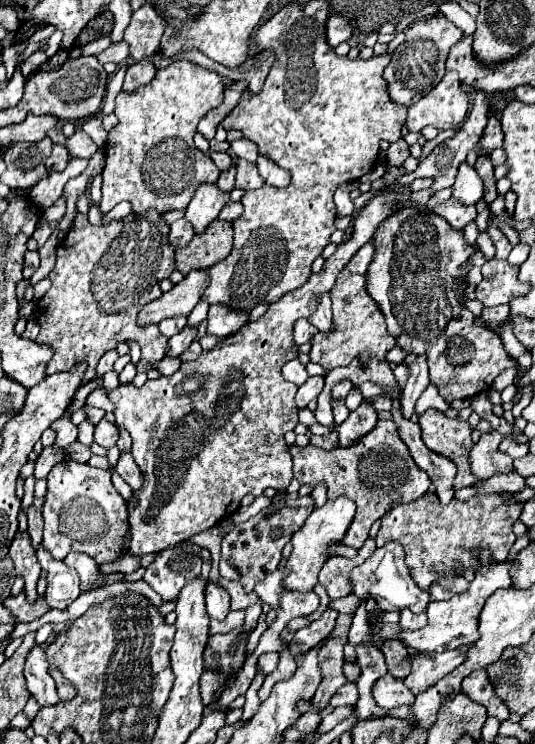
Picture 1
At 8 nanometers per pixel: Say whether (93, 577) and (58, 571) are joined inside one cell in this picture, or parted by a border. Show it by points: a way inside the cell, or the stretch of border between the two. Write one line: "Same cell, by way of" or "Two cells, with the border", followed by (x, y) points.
Two cells, with the border (63, 560), (68, 567), (75, 569), (77, 571), (80, 579), (80, 587), (83, 590), (83, 592)

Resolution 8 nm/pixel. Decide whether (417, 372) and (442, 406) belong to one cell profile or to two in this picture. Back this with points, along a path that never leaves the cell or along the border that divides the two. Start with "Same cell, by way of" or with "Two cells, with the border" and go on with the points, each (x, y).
Two cells, with the border (415, 413), (415, 404), (417, 400), (422, 396), (422, 393), (426, 390), (426, 387), (428, 387), (428, 385), (431, 382)

